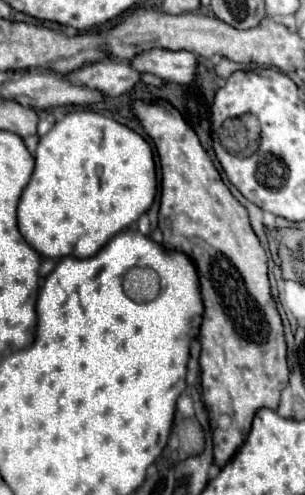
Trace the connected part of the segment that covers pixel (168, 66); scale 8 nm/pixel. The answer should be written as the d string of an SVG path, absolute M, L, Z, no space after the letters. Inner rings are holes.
M149 48L137 52L129 66L137 72L151 72L163 80L173 80L177 84L191 84L197 58L187 50L165 50L165 48Z

